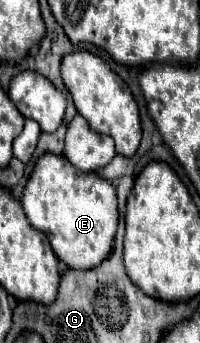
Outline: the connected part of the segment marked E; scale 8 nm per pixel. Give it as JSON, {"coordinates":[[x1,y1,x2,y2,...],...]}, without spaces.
{"coordinates":[[44,154,24,186,22,208,30,224,44,232,56,256,74,270,90,270,108,258,118,226,118,204,112,182,96,172,80,172,66,156]]}

